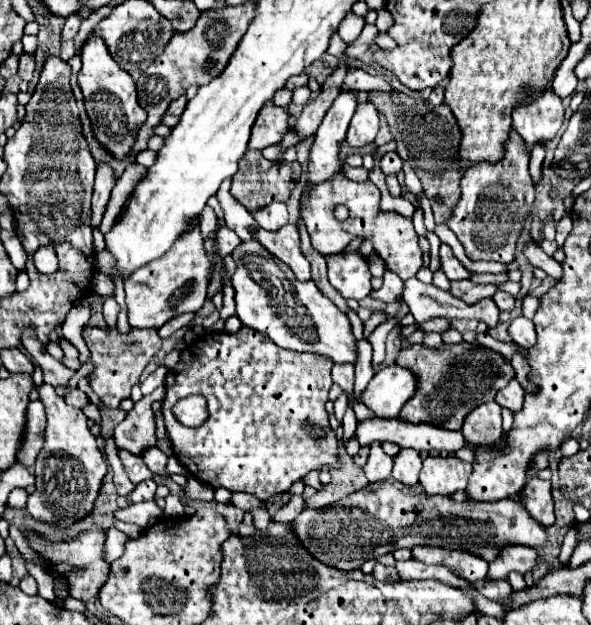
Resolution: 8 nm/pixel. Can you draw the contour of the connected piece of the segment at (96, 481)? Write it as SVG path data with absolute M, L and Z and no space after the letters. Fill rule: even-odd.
M51 385L39 387L39 399L47 411L47 437L35 463L35 491L27 499L27 511L33 519L45 523L81 521L95 505L103 479L107 475L107 461L87 427L87 417L55 393ZM71 459L71 461L63 461Z

